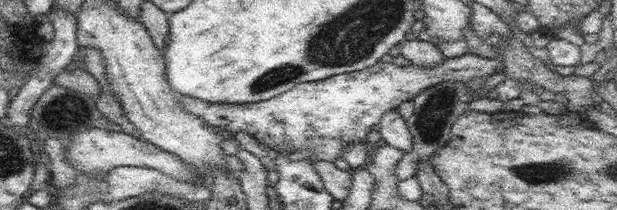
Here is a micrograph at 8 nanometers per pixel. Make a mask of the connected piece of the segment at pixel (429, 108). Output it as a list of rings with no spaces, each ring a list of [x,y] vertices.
[[[442,81],[436,86],[425,88],[414,99],[414,114],[406,121],[413,139],[413,148],[404,154],[396,165],[396,178],[408,180],[415,176],[420,161],[430,161],[440,148],[451,140],[452,123],[464,112],[469,111],[469,102],[475,97],[471,88],[464,81]]]

